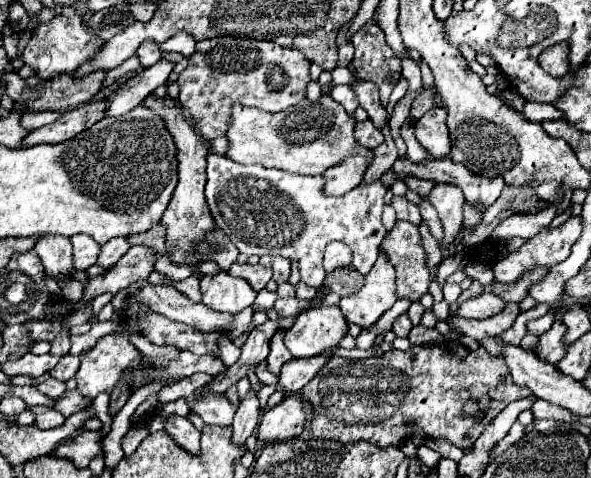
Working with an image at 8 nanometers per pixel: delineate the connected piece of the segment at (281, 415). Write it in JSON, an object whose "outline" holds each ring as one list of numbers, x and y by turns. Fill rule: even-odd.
{"outline":[[294,393,294,395,286,395,282,403,278,403,276,407,268,409,262,415,256,435,262,443,282,441,282,439,298,437,306,427,308,427,308,417,304,403]]}

